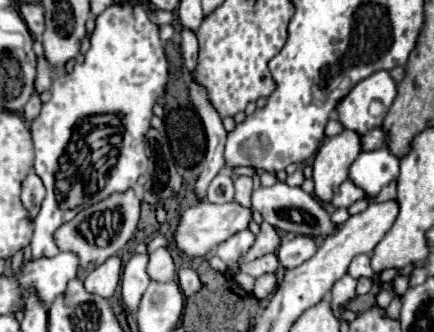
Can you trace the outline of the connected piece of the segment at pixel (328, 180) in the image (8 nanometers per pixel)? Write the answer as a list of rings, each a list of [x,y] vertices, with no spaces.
[[[352,130],[328,138],[314,158],[314,196],[320,202],[330,202],[334,190],[348,178],[352,160],[360,154],[360,136]]]

